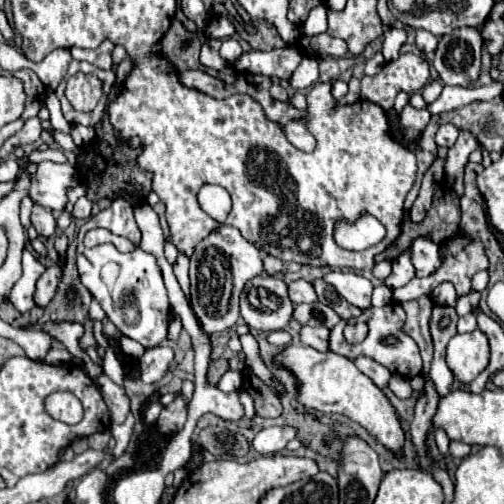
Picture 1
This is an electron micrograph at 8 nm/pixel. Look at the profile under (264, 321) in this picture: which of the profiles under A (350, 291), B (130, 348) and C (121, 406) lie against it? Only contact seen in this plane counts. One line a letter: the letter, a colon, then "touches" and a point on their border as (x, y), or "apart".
A: apart
B: apart
C: apart

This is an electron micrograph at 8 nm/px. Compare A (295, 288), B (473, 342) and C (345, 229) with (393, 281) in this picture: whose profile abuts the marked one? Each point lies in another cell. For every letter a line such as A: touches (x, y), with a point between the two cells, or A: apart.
A: apart
B: apart
C: apart

